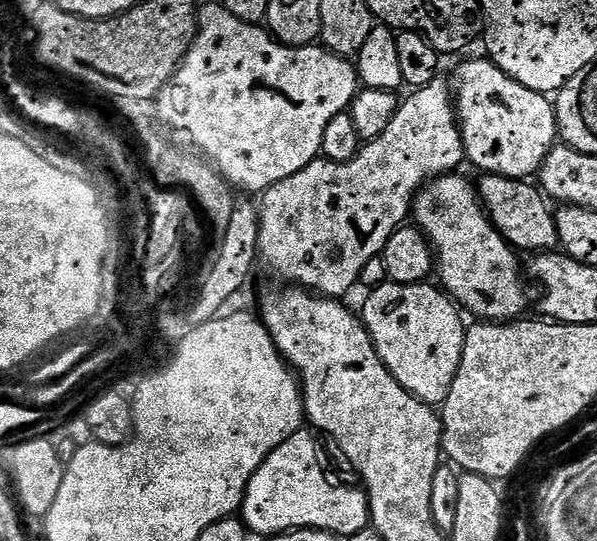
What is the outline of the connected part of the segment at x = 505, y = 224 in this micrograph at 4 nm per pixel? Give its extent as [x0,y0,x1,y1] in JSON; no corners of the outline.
[478,175,559,252]

